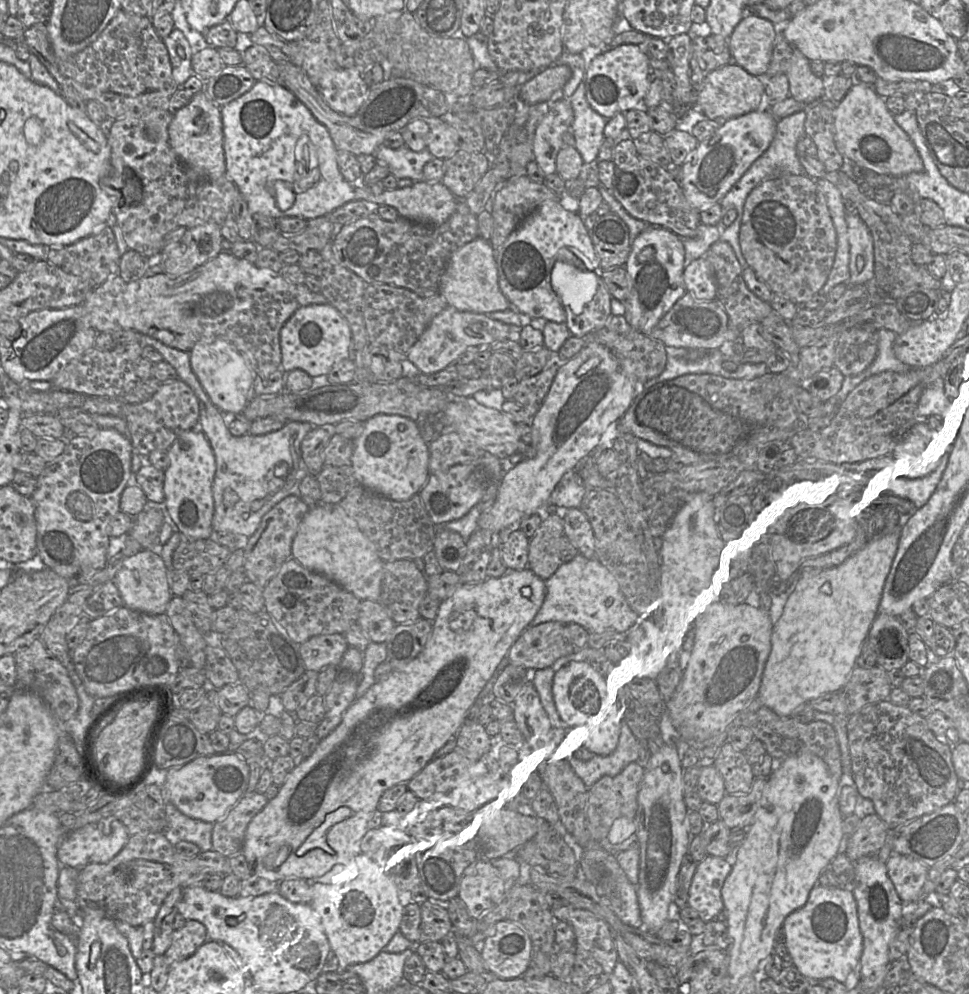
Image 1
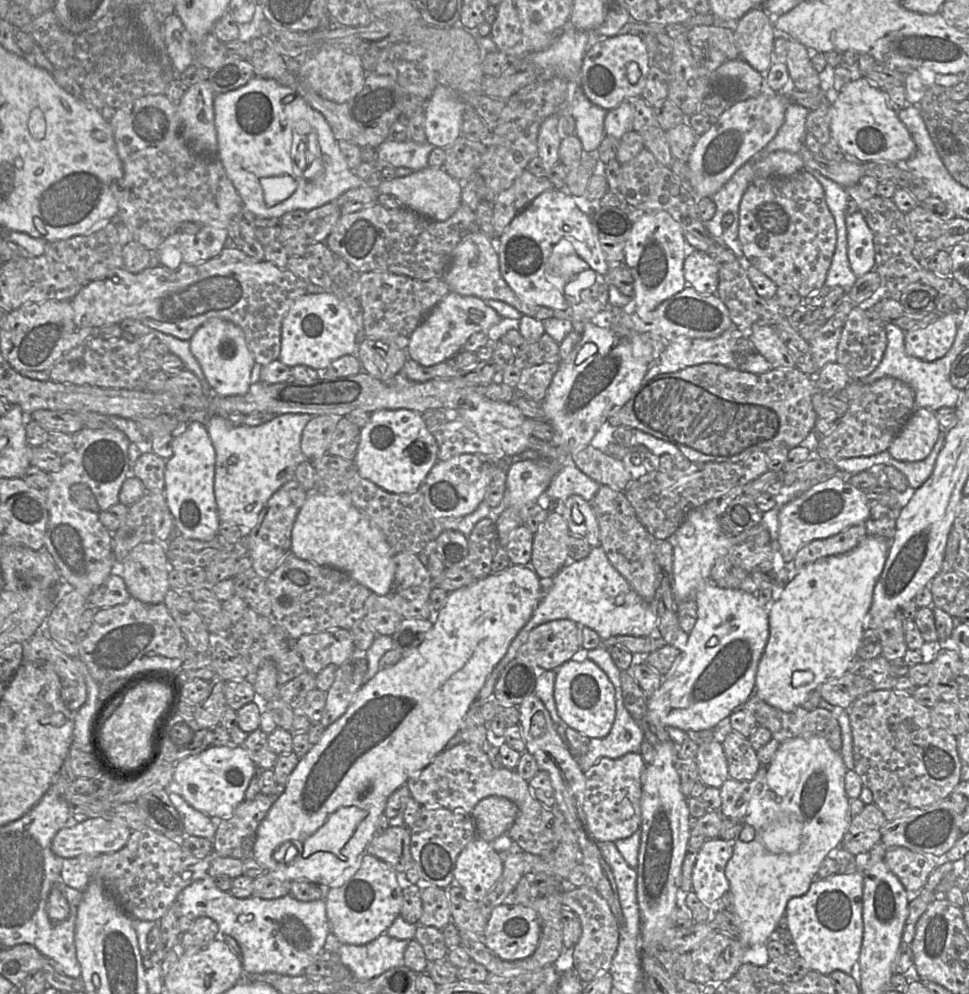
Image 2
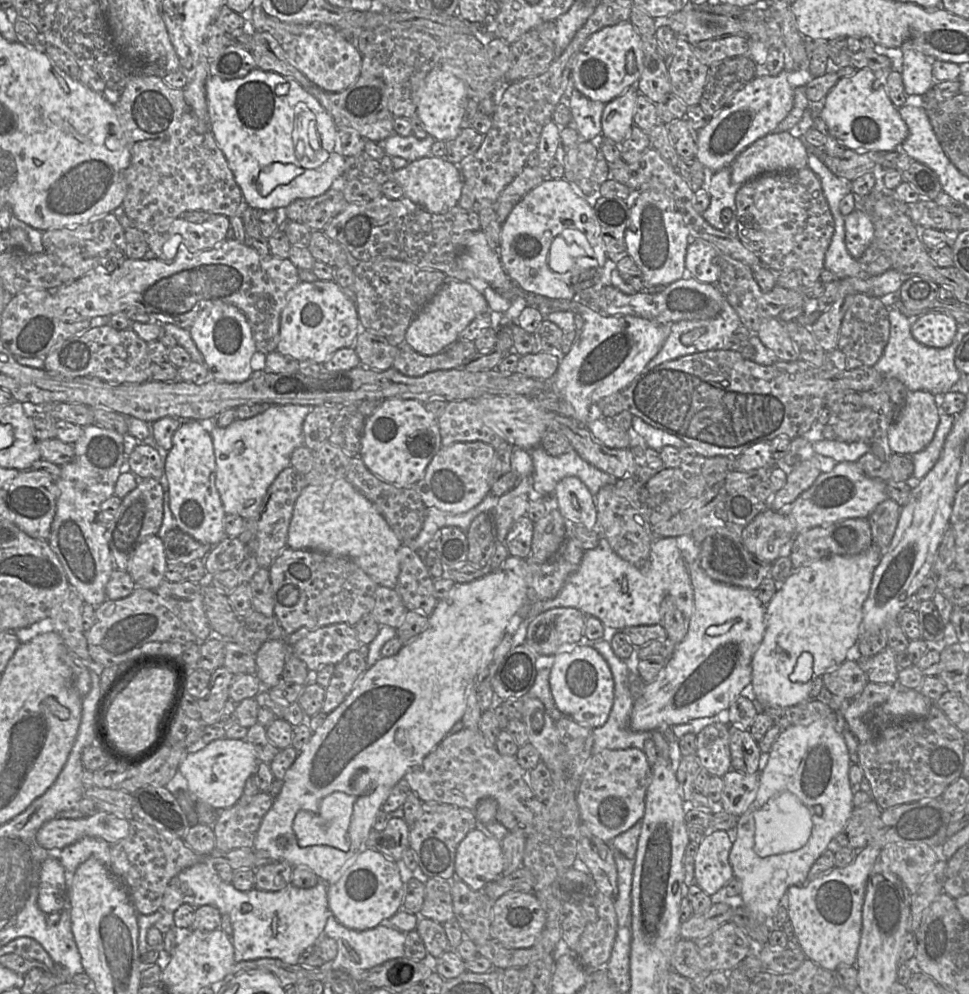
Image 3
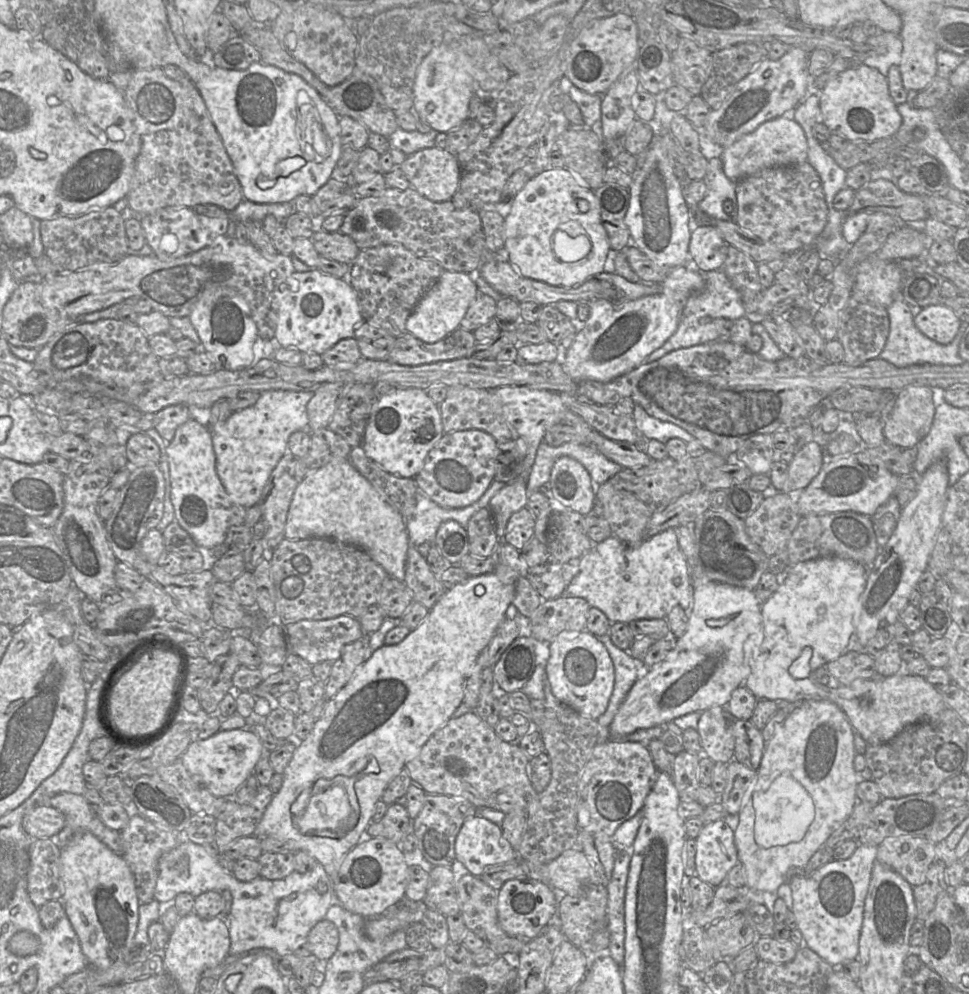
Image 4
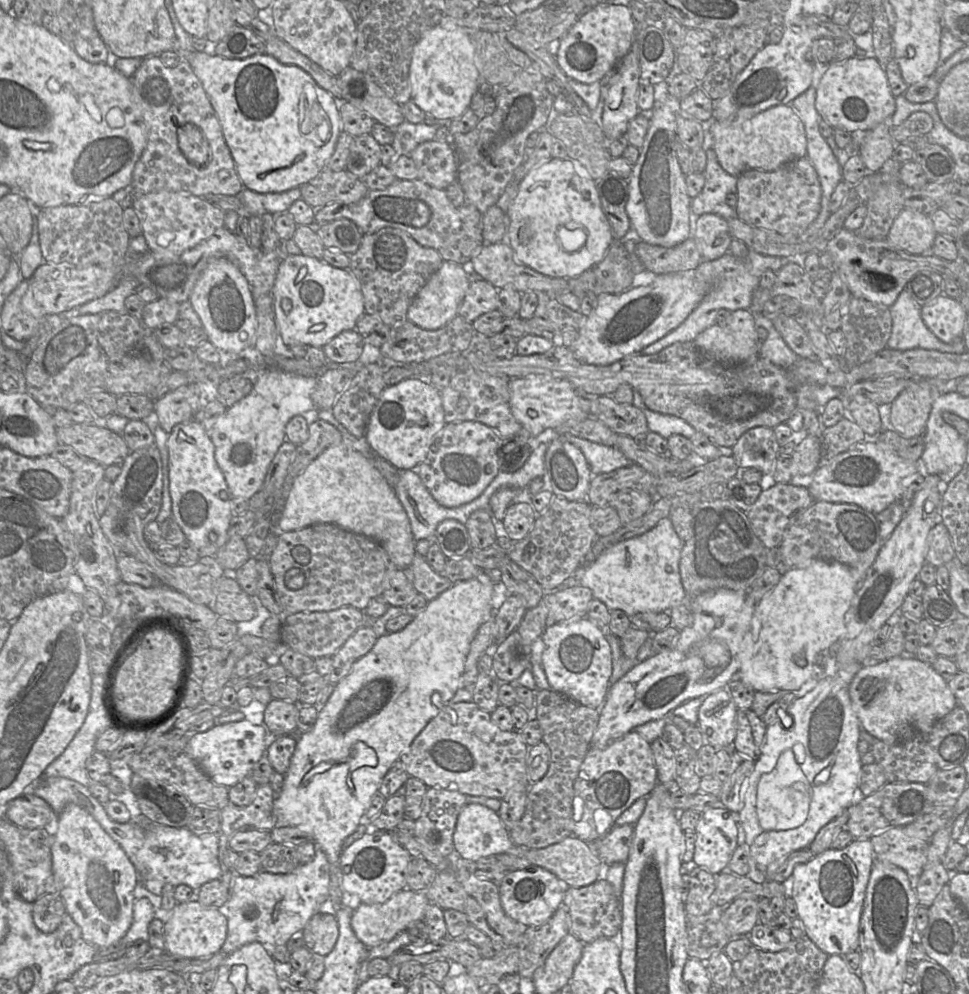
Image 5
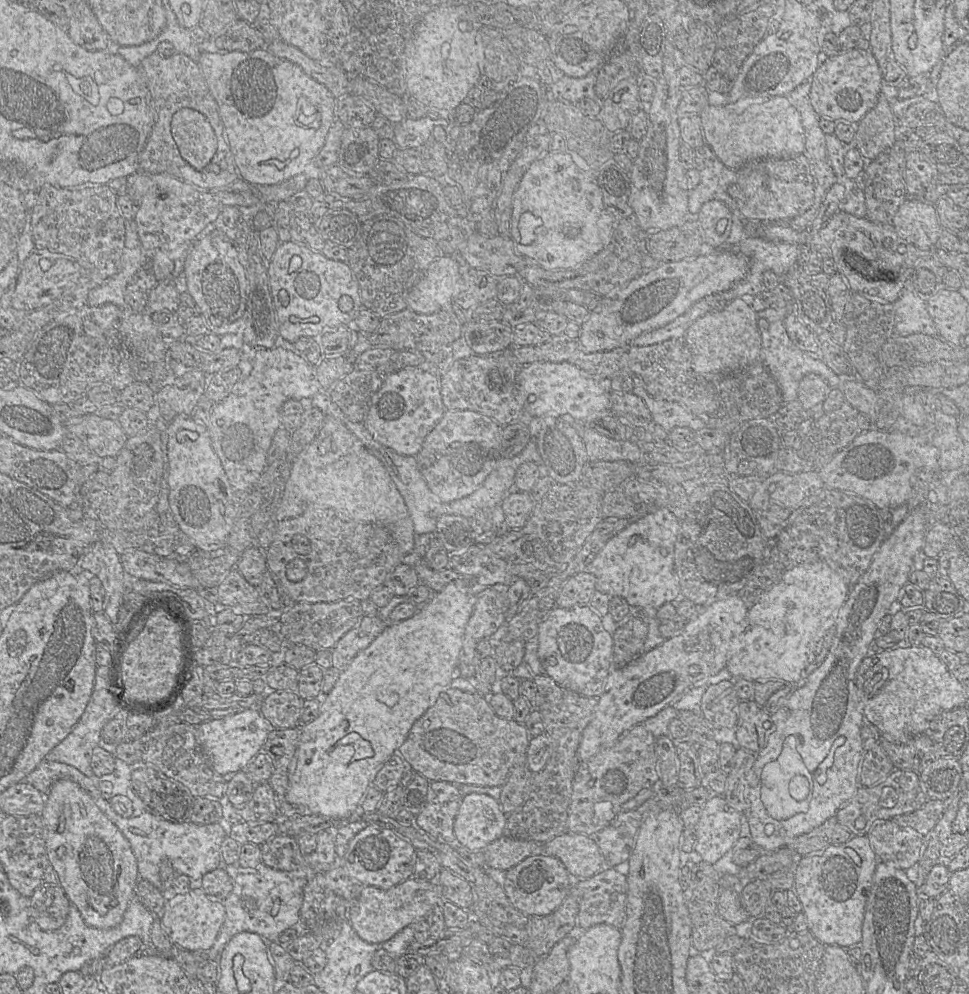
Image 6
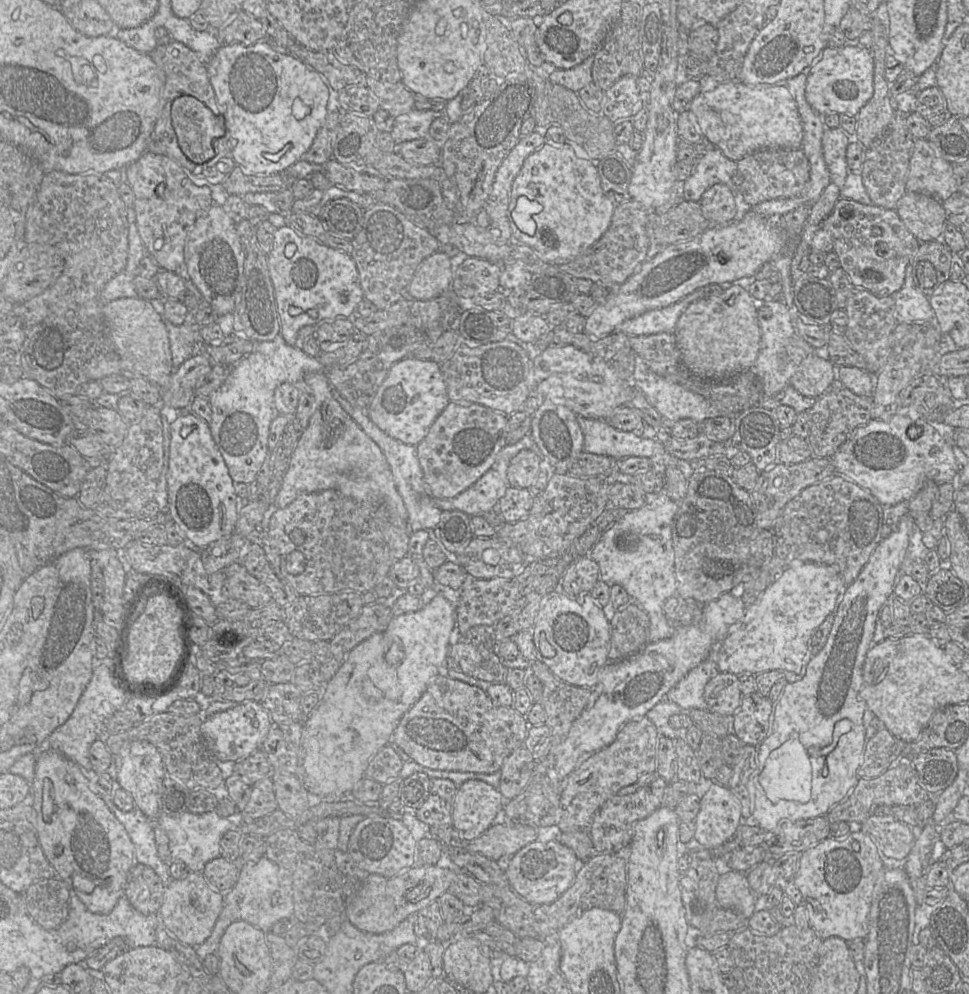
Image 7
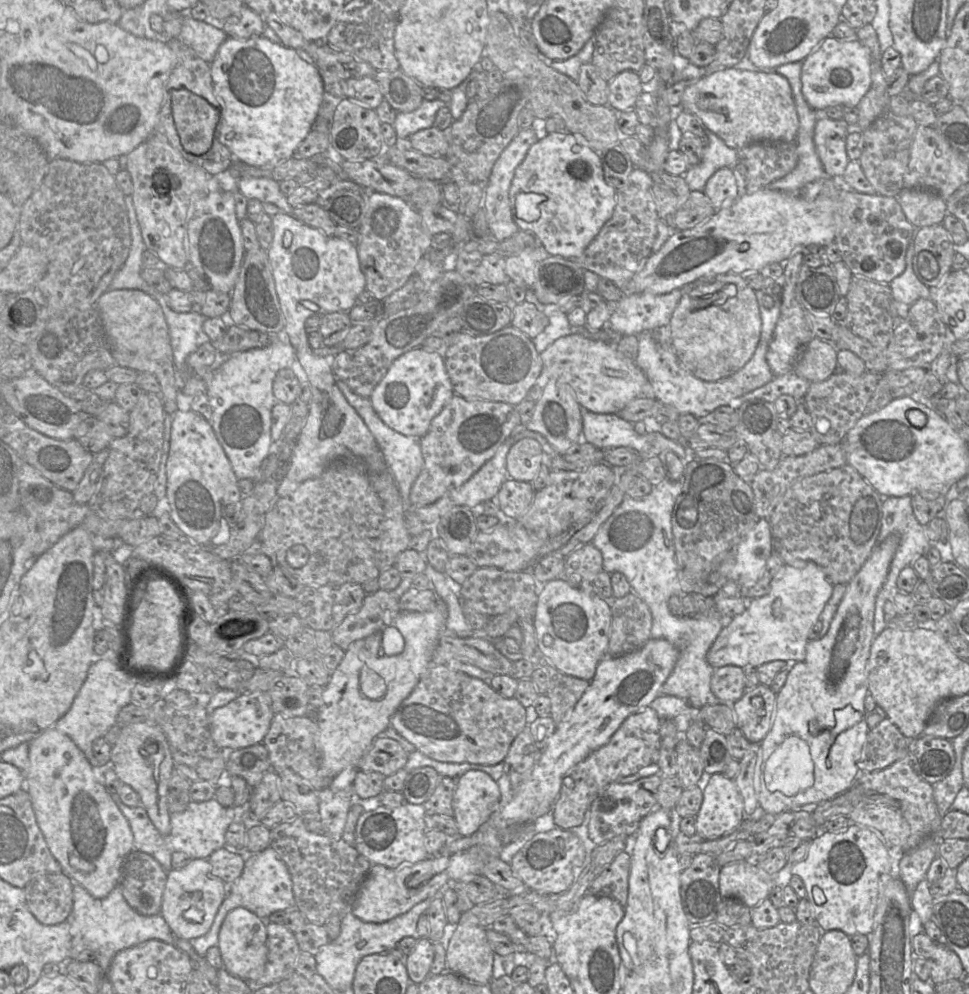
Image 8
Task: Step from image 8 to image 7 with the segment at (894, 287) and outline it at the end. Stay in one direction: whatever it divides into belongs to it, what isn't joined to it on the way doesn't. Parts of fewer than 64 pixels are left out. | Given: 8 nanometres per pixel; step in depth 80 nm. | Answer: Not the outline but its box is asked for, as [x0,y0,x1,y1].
[893,261,935,323]

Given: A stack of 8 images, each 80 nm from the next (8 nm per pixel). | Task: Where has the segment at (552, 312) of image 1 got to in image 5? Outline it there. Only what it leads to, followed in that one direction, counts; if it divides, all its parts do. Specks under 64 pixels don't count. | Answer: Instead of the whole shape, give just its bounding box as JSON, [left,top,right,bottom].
[505,157,613,278]

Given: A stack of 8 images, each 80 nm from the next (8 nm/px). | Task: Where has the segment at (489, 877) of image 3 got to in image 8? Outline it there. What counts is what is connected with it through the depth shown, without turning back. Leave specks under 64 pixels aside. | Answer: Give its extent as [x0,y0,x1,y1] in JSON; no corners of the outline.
[453,770,501,836]

